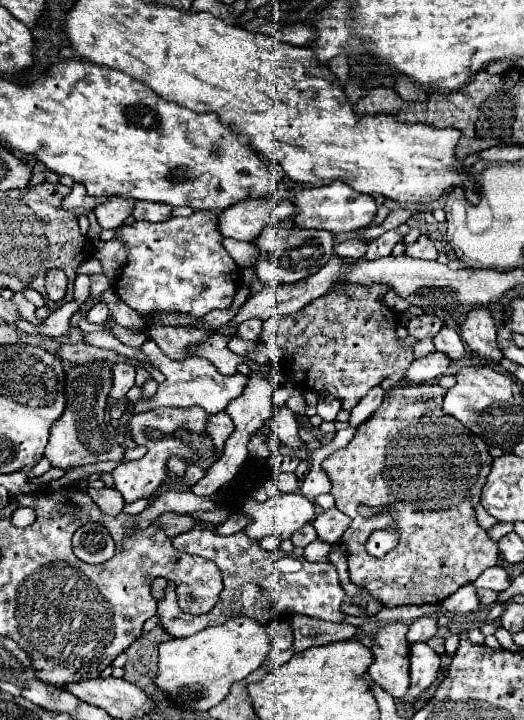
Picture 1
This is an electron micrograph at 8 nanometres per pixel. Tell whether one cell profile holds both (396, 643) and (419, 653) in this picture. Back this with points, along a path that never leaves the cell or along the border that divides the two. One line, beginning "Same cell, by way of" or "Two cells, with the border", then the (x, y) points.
Two cells, with the border (401, 699), (406, 695), (406, 692), (408, 691), (408, 688), (410, 688), (411, 684), (409, 671), (409, 649), (411, 643)

